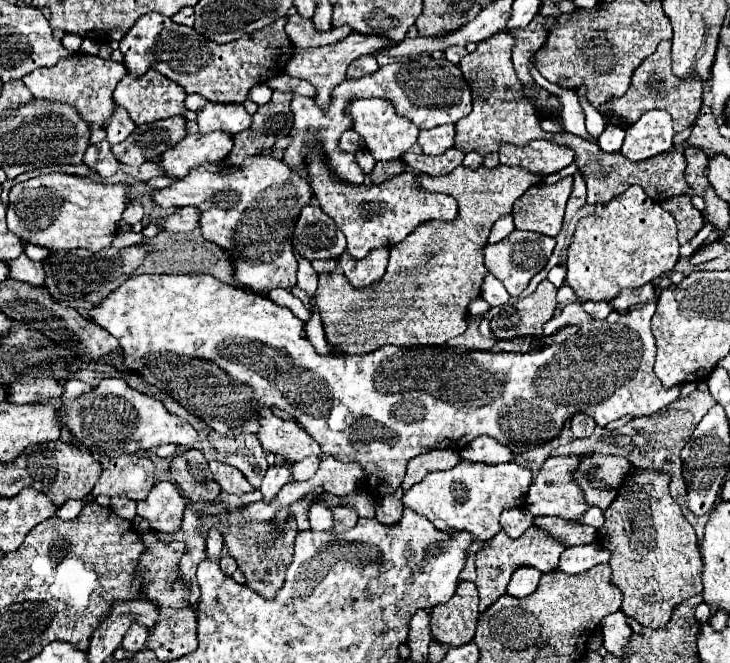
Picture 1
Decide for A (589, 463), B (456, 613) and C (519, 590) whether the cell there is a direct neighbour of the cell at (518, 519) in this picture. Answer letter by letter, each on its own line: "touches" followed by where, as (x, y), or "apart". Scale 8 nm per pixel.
A: apart
B: apart
C: apart

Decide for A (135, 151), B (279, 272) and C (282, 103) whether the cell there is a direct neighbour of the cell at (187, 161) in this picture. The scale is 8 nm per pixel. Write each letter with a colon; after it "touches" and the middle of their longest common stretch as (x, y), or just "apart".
A: touches (172, 146)
B: touches (200, 166)
C: touches (231, 149)

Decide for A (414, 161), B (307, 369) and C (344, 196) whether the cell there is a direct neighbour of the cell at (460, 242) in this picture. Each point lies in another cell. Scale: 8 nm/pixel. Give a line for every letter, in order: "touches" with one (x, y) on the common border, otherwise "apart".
A: touches (442, 174)
B: touches (387, 345)
C: touches (432, 220)

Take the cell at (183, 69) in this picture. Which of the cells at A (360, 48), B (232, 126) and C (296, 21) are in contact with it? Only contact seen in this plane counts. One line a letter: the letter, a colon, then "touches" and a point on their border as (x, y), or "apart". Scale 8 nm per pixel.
A: touches (288, 60)
B: touches (225, 103)
C: touches (287, 35)

